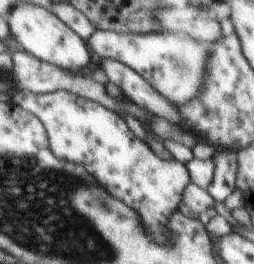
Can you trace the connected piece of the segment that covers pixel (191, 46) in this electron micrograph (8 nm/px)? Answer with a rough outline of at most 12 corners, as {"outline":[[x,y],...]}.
{"outline":[[95,30],[102,59],[174,105],[201,95],[210,44],[187,33]]}

